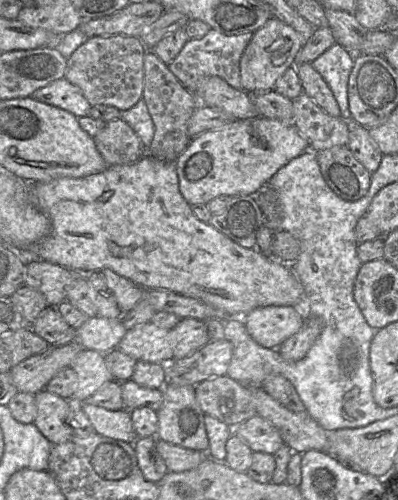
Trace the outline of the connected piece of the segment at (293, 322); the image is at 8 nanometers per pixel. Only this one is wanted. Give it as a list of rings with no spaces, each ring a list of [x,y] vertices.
[[[266,306],[247,313],[243,321],[256,343],[264,348],[278,349],[303,327],[305,316],[299,307]]]

